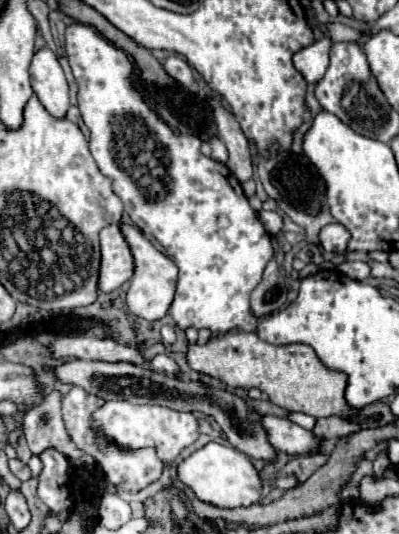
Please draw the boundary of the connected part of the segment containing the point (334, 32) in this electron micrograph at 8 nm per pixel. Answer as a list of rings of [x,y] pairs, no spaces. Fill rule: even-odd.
[[[330,22],[330,24],[326,24],[326,32],[328,32],[328,36],[332,38],[332,42],[358,40],[358,36],[360,36],[356,30],[352,30],[350,26],[340,24],[340,22]]]

